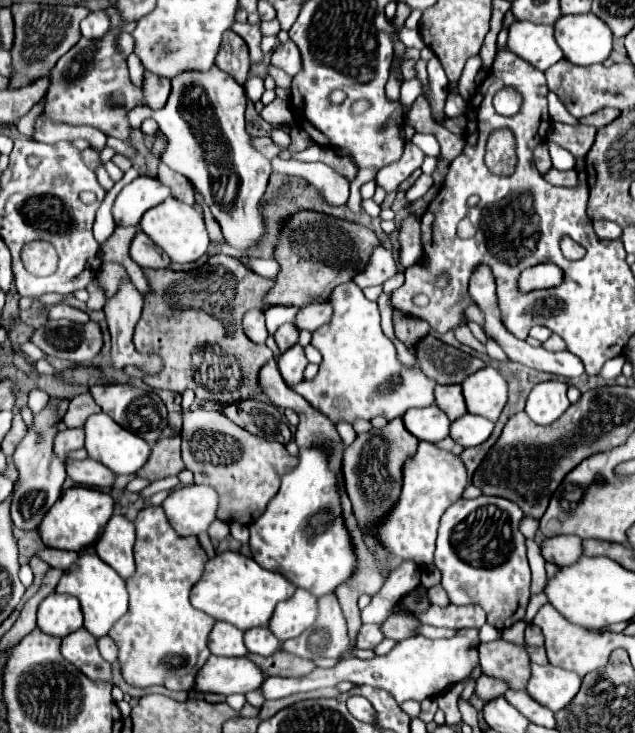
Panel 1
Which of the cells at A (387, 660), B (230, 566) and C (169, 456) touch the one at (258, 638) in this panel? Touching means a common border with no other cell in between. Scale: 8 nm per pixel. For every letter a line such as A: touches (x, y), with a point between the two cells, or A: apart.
A: apart
B: touches (256, 626)
C: apart

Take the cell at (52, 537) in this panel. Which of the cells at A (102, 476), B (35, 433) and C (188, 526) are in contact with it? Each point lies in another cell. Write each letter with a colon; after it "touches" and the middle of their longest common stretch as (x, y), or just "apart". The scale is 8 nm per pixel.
A: touches (85, 486)
B: touches (49, 509)
C: apart

